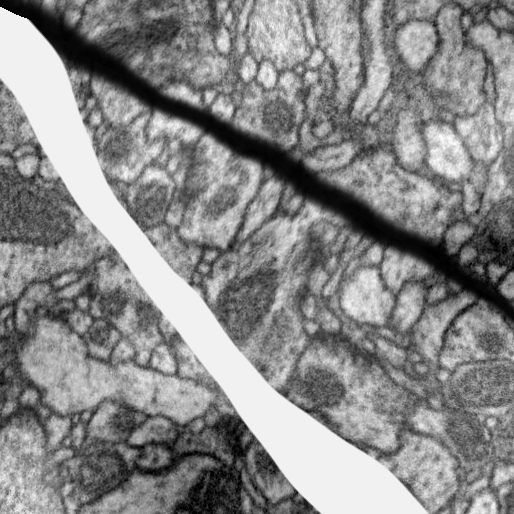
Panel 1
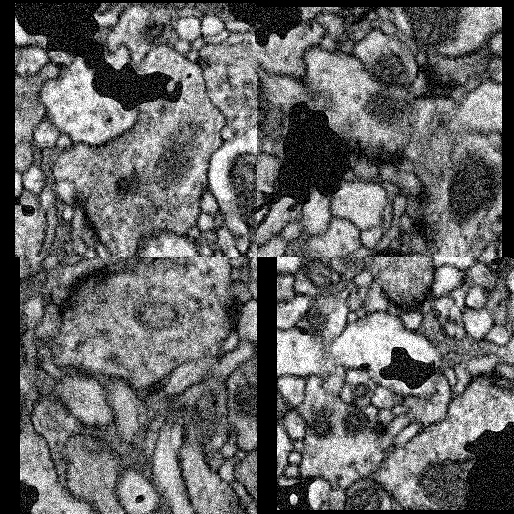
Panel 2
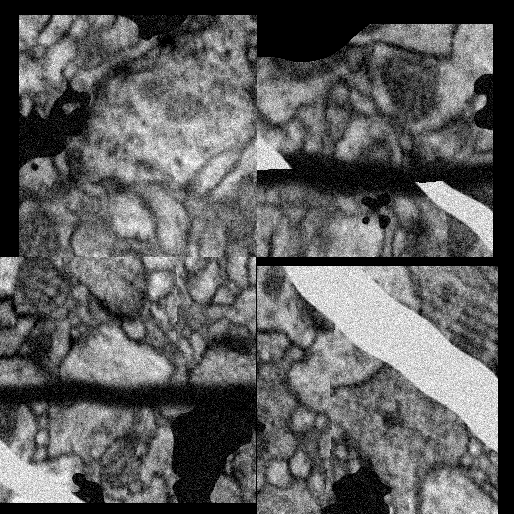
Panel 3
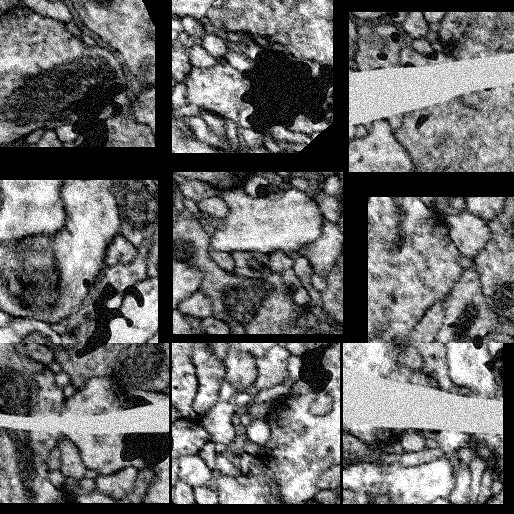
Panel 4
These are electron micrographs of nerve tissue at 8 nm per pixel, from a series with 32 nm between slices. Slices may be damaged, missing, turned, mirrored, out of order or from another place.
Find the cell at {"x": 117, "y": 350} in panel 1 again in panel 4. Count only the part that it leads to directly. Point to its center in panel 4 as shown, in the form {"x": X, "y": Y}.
{"x": 222, "y": 259}

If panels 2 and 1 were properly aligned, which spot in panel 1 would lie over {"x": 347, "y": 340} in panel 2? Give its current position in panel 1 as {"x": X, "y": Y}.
{"x": 99, "y": 391}

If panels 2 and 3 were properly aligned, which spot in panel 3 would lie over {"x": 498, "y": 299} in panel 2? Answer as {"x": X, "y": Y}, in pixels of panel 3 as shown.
{"x": 217, "y": 260}

